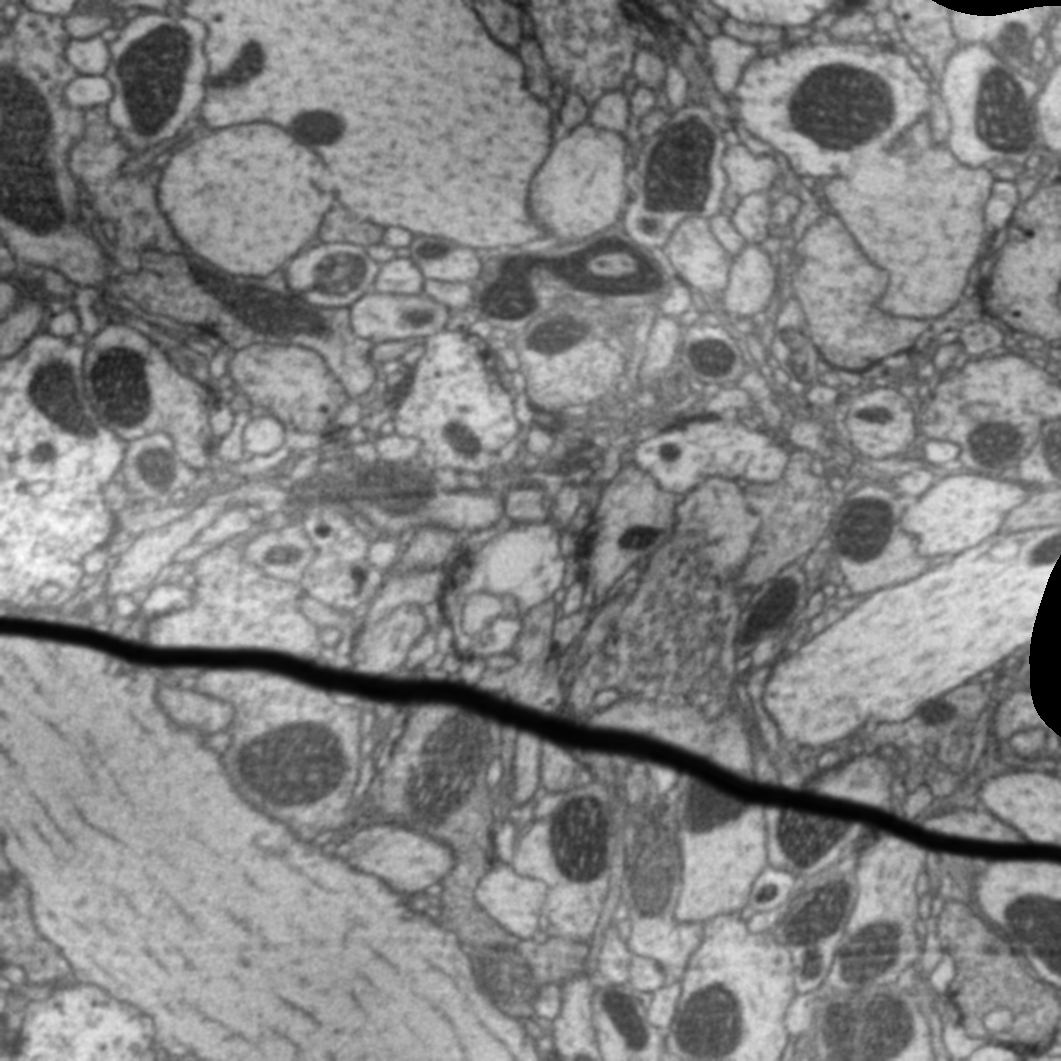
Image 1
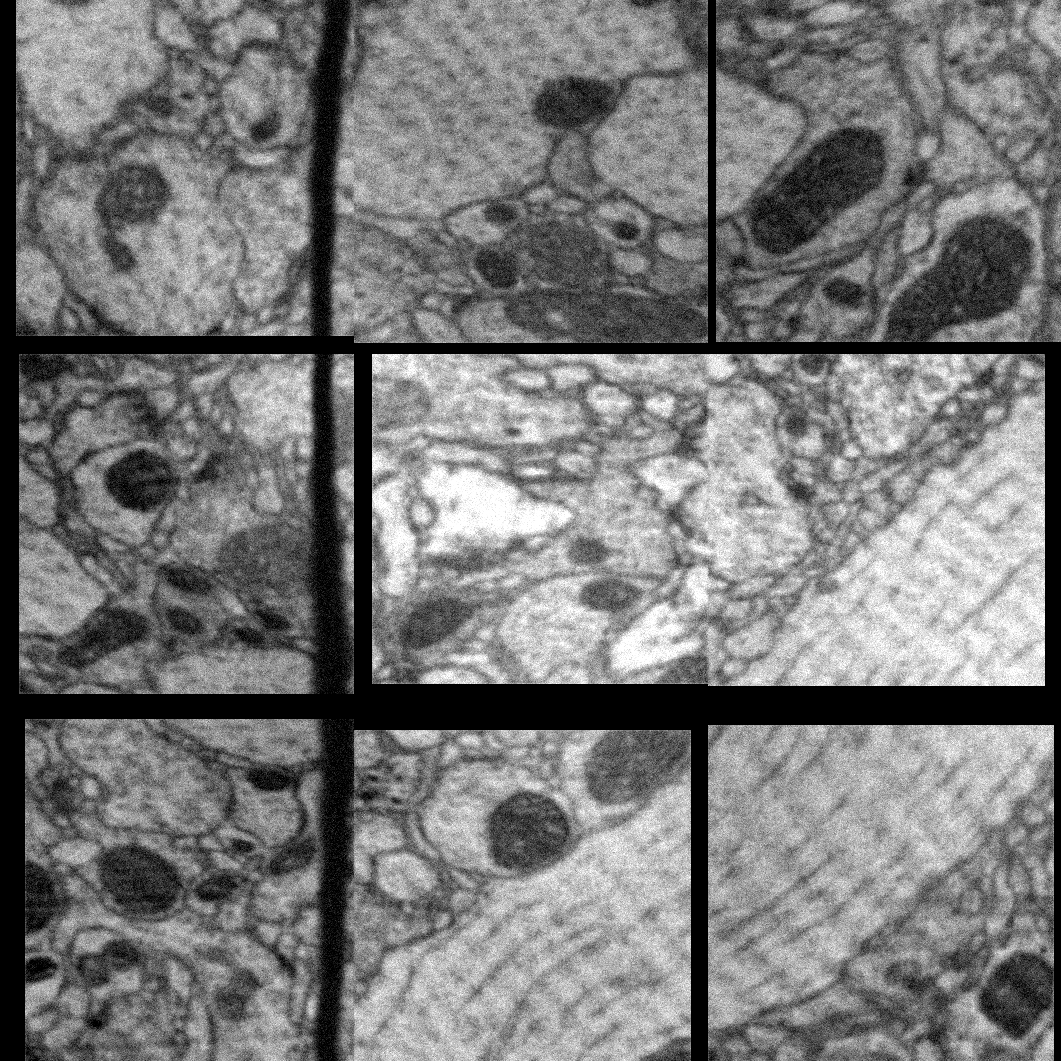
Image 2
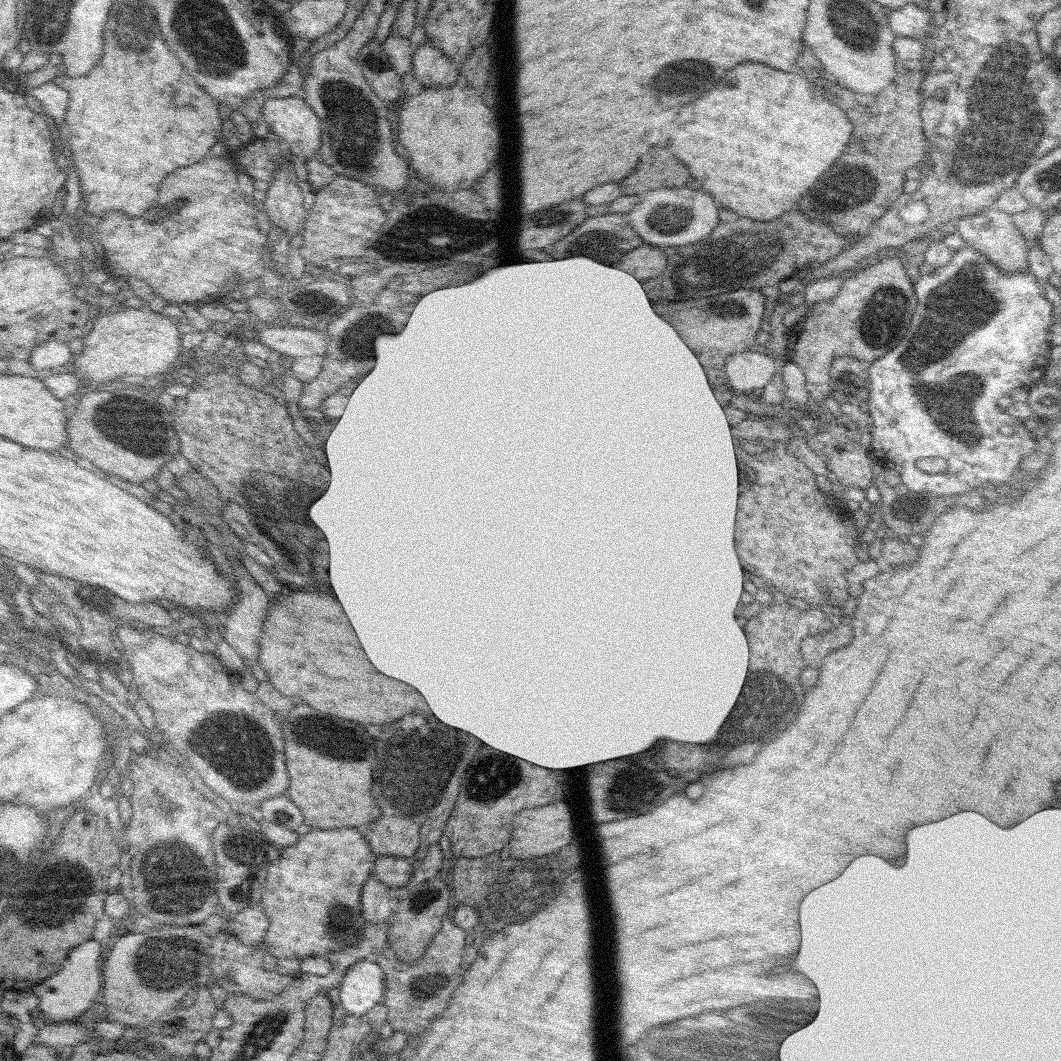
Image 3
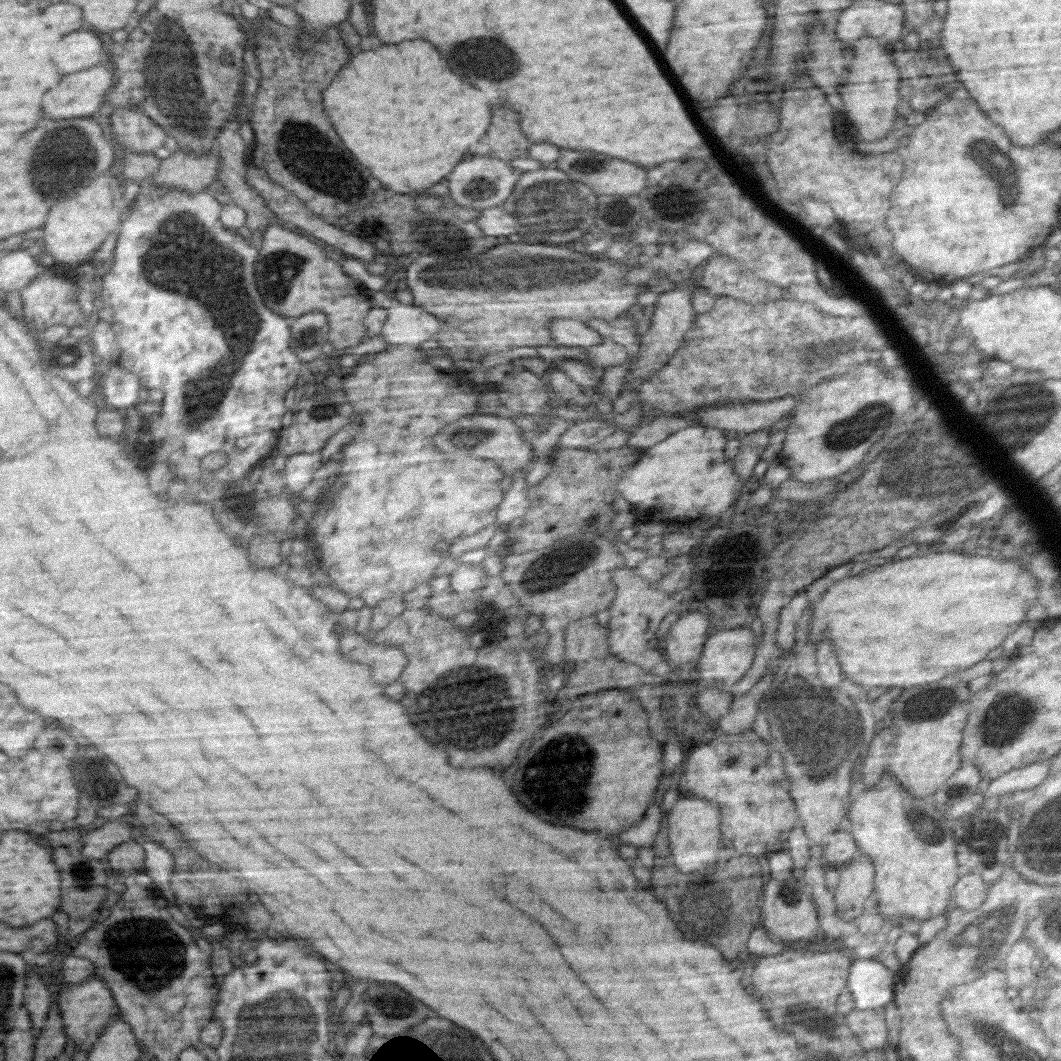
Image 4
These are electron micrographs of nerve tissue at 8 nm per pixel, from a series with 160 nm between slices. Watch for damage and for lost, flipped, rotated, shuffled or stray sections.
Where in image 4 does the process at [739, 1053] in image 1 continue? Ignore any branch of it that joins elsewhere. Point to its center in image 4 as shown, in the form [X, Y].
[912, 852]

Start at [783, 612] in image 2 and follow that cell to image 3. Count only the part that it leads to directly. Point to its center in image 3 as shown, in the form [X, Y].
[815, 650]

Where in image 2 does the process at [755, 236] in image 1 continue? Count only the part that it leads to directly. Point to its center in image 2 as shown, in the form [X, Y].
[176, 109]

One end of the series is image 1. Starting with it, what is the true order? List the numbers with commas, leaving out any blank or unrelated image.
1, 3, 4, 2

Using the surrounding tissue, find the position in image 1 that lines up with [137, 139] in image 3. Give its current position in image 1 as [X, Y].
[913, 222]

